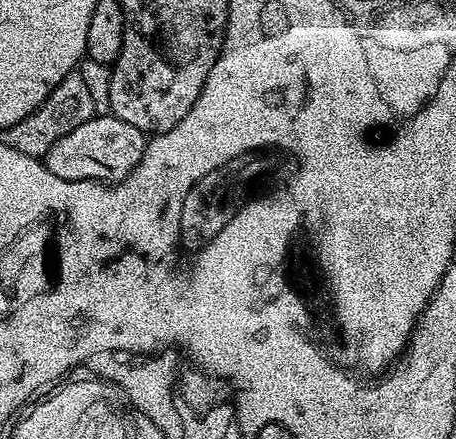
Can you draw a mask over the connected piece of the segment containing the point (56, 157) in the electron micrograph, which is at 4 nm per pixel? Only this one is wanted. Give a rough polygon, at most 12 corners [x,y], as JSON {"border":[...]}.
{"border":[[94,115],[44,156],[64,181],[121,183],[145,131]]}

